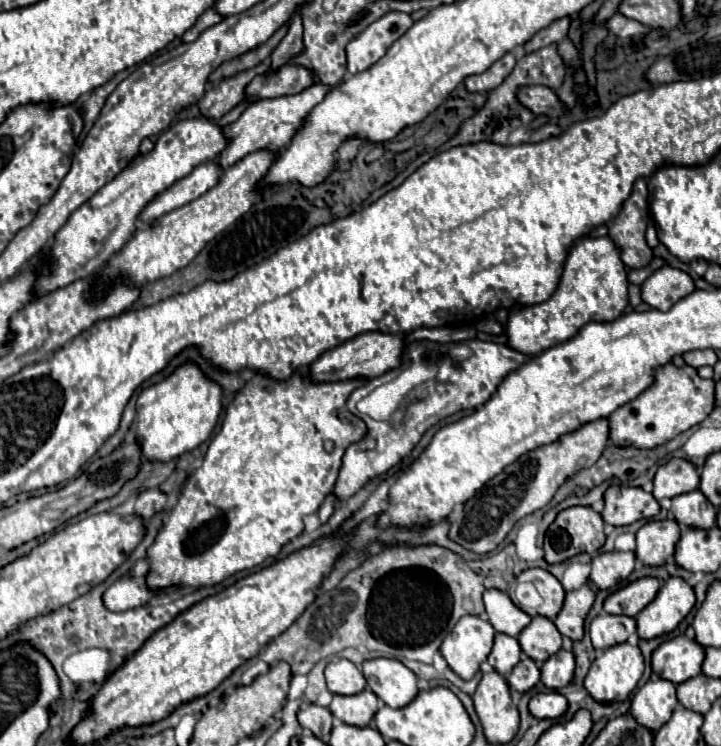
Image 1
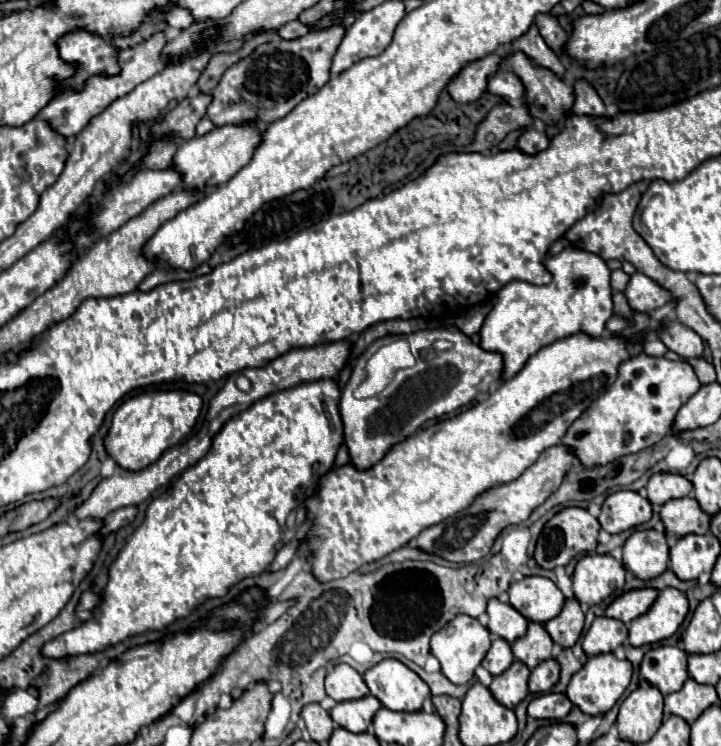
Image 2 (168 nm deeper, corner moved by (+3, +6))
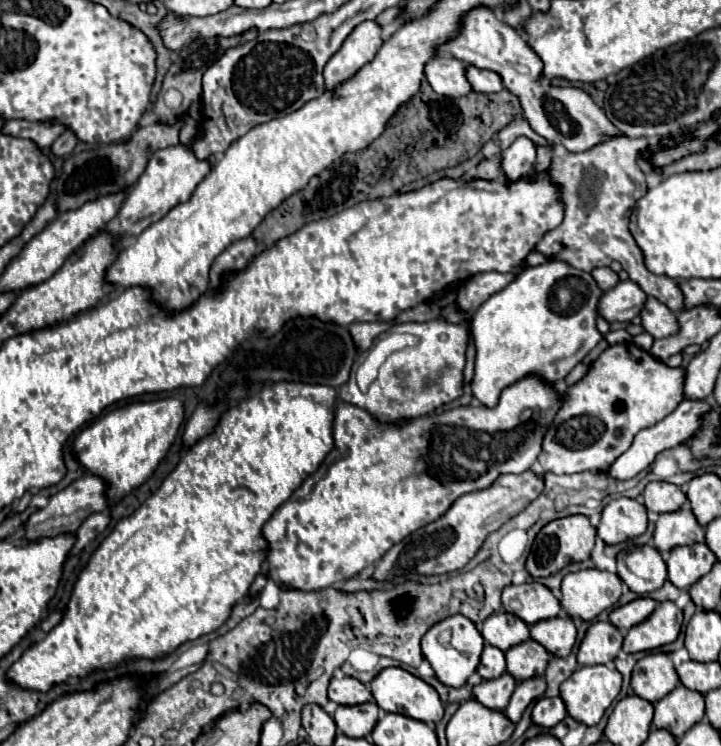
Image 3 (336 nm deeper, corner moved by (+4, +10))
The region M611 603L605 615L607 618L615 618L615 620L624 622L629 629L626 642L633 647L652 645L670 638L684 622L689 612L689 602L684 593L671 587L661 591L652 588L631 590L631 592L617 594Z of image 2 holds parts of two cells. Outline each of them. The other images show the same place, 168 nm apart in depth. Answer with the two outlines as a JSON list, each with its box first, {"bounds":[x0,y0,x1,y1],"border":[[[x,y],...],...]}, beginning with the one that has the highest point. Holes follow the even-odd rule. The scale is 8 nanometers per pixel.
[{"bounds":[627,588,689,647],"border":[[[677,588],[659,591],[658,597],[646,614],[629,624],[627,643],[633,647],[656,644],[670,638],[684,622],[689,602]]]},{"bounds":[605,588,659,627],"border":[[[641,588],[631,590],[624,594],[617,594],[610,606],[607,607],[605,615],[607,618],[615,618],[624,622],[626,627],[636,619],[646,614],[654,604],[659,591],[652,588]]]}]

